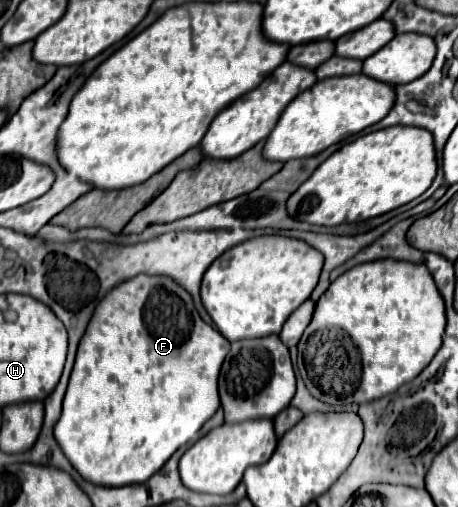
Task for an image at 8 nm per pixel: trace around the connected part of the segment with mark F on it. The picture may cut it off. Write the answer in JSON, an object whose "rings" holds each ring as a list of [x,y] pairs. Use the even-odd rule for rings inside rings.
{"rings":[[[142,273],[110,289],[108,297],[96,305],[92,321],[80,339],[62,417],[54,429],[68,461],[84,479],[96,485],[122,487],[148,481],[220,407],[218,373],[228,349],[230,341],[202,321],[190,293],[176,285],[172,277]]]}

